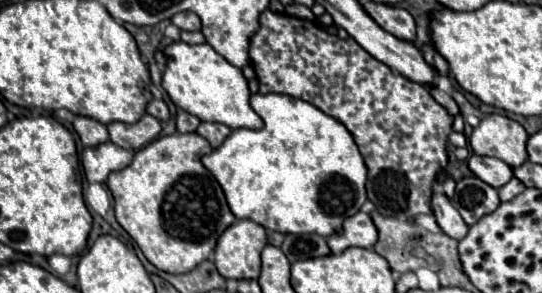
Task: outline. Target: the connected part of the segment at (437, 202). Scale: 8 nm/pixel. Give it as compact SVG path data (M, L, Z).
M433 194L431 206L433 206L433 214L437 218L439 228L447 236L451 236L455 240L463 240L469 226L463 222L463 218L459 218L459 212L453 208L451 200L445 194Z

